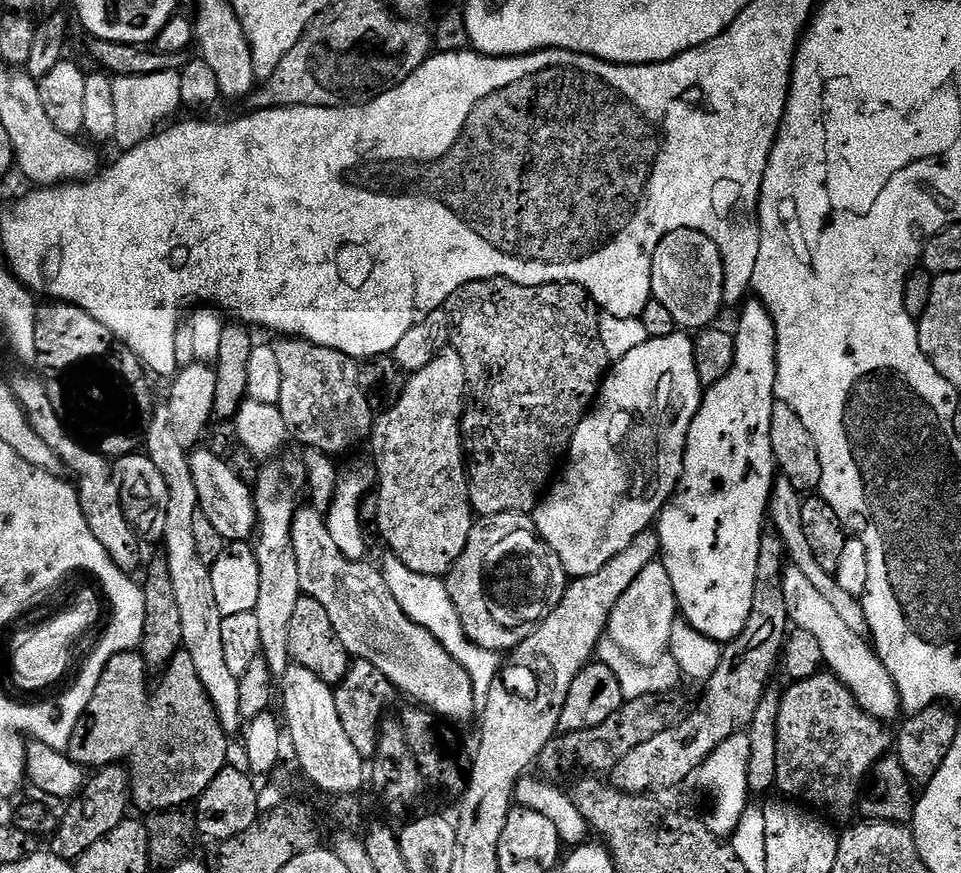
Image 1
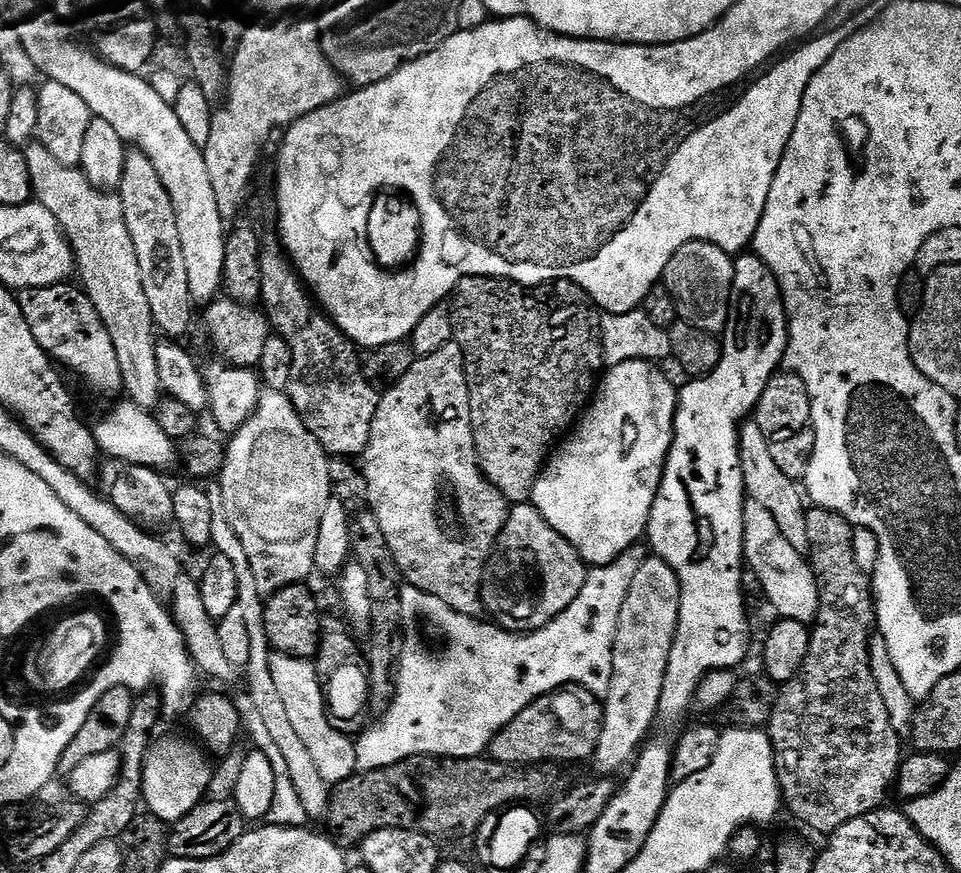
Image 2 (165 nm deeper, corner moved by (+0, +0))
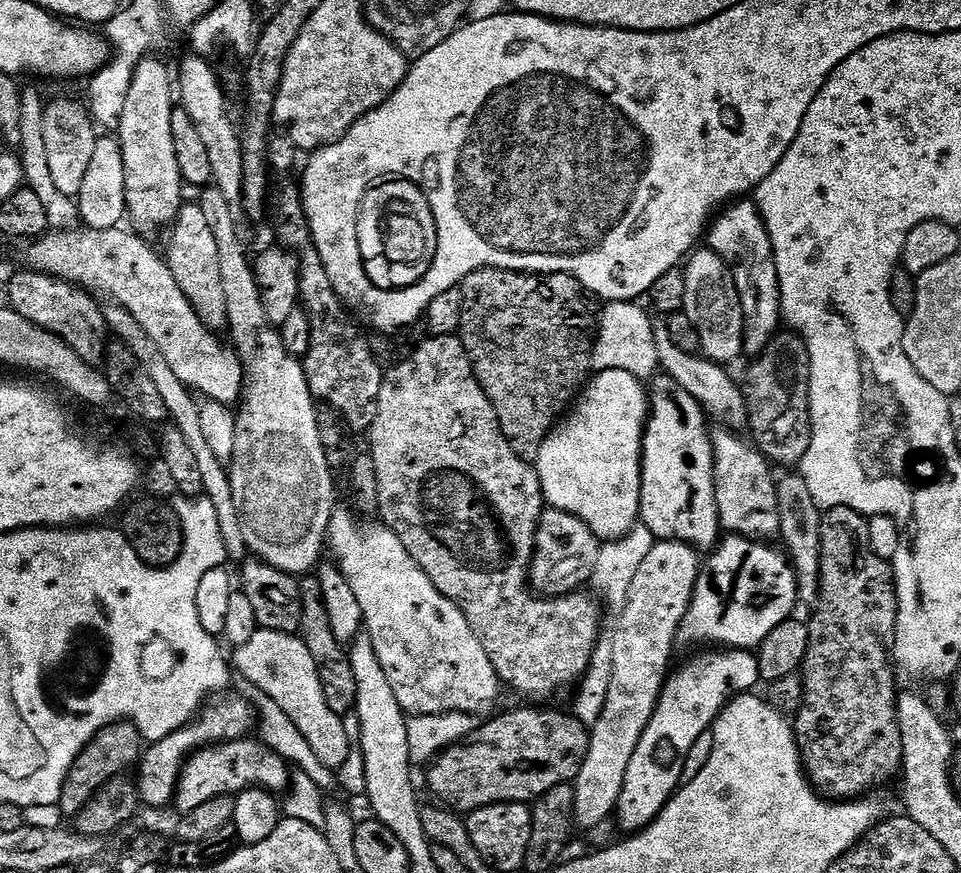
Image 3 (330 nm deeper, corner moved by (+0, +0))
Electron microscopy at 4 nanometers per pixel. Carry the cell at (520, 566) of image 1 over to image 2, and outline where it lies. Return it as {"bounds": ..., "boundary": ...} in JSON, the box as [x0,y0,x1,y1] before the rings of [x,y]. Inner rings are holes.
{"bounds":[480,502,589,632],"boundary":[[[531,502],[517,504],[508,513],[506,526],[484,571],[484,584],[480,587],[484,612],[492,615],[504,632],[537,632],[578,598],[589,571],[578,550],[538,514]]]}

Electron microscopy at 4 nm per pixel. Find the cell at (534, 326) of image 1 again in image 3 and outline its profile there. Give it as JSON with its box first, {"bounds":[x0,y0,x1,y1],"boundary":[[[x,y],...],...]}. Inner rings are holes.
{"bounds":[458,268,598,458],"boundary":[[[480,268],[465,278],[459,290],[464,295],[464,309],[458,335],[464,342],[474,374],[490,398],[510,446],[519,456],[535,458],[548,433],[590,379],[598,308],[592,305],[594,300],[588,289],[566,272],[529,274],[505,268]]]}

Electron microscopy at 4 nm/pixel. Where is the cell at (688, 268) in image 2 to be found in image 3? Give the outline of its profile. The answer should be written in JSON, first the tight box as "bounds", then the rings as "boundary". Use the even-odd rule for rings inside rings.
{"bounds":[683,246,744,365],"boundary":[[[707,246],[693,251],[683,269],[686,278],[683,312],[694,322],[694,330],[698,330],[700,352],[716,364],[731,365],[731,360],[738,359],[744,352],[744,315],[732,271],[723,258]]]}

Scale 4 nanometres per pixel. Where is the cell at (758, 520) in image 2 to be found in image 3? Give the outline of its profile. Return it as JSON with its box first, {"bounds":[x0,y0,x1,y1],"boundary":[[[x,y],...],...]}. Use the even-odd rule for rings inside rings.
{"bounds":[710,426,779,542],"boundary":[[[716,426],[710,435],[714,458],[714,498],[718,502],[721,529],[728,534],[751,536],[760,542],[772,538],[768,536],[779,537],[776,476],[768,457],[747,439],[744,441],[739,431]]]}

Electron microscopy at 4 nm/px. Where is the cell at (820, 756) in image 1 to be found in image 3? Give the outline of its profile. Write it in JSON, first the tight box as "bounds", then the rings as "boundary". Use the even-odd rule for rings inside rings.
{"bounds":[794,506,902,802],"boundary":[[[846,506],[827,509],[822,515],[822,550],[820,551],[820,599],[814,605],[812,620],[807,621],[810,642],[806,650],[802,679],[804,681],[804,701],[794,717],[794,735],[796,745],[800,747],[800,762],[804,765],[804,775],[808,783],[816,789],[819,795],[833,802],[847,802],[853,798],[863,797],[871,788],[879,786],[883,780],[901,771],[902,758],[902,730],[898,726],[898,687],[896,676],[888,669],[894,660],[894,645],[896,643],[896,623],[898,622],[898,598],[896,597],[896,574],[893,565],[887,560],[878,558],[870,546],[870,530],[868,521],[861,512],[850,510]]]}

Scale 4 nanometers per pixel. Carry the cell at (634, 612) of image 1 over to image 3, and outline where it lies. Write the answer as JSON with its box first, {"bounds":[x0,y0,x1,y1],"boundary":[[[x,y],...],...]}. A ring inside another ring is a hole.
{"bounds":[574,540,702,829],"boundary":[[[661,540],[642,558],[642,566],[638,566],[638,574],[634,574],[634,582],[630,582],[630,594],[626,594],[624,607],[619,609],[620,621],[616,629],[610,633],[614,650],[614,670],[610,682],[610,694],[602,697],[604,704],[600,708],[600,717],[596,725],[591,725],[588,737],[588,753],[578,770],[574,787],[574,824],[577,829],[596,828],[607,816],[616,811],[616,803],[622,794],[622,786],[626,778],[626,766],[630,766],[630,758],[634,758],[634,750],[638,750],[638,742],[654,714],[656,704],[660,700],[660,691],[670,675],[668,663],[672,660],[672,648],[677,645],[676,634],[688,607],[692,604],[692,595],[696,579],[700,577],[702,560],[697,549],[683,544],[680,540]]]}

